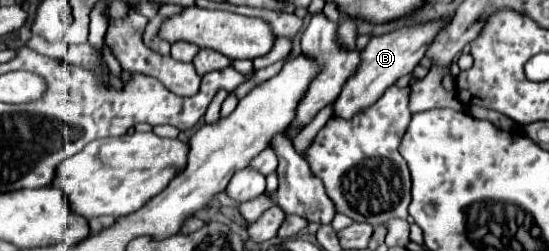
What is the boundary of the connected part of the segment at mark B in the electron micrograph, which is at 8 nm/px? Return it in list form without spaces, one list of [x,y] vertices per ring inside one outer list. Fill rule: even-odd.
[[[432,22],[432,24],[422,24],[422,26],[412,26],[412,28],[402,28],[384,36],[374,36],[370,38],[368,46],[360,52],[360,64],[356,68],[356,72],[344,82],[342,86],[342,94],[334,100],[332,108],[334,108],[334,118],[344,118],[350,120],[356,114],[360,114],[362,110],[370,108],[400,76],[410,74],[420,58],[426,52],[428,42],[432,42],[434,34],[444,26],[444,22]]]

